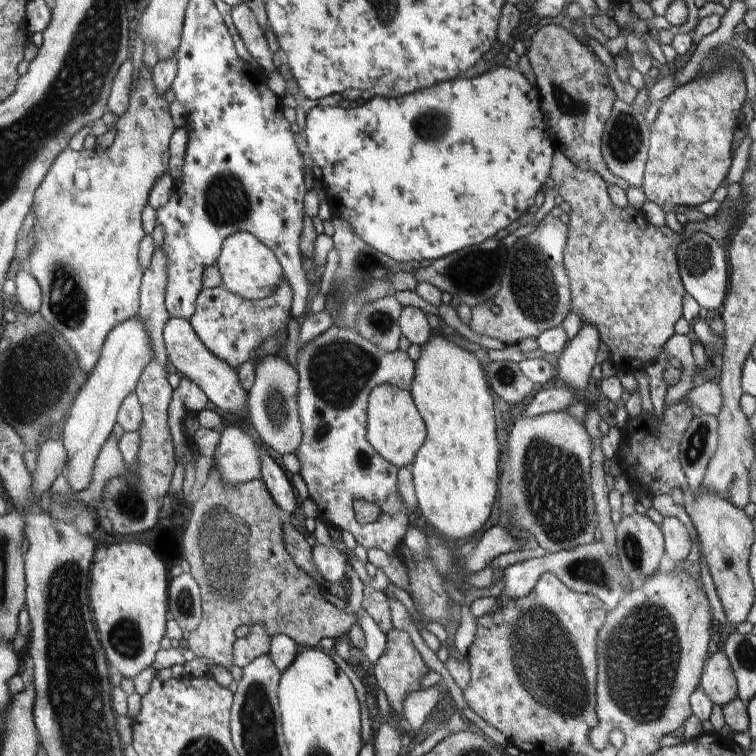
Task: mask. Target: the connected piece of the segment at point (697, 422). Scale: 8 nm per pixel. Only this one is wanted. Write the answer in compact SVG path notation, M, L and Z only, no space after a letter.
M704 413L694 415L679 444L679 462L694 496L700 494L700 486L706 468L718 448L717 417Z

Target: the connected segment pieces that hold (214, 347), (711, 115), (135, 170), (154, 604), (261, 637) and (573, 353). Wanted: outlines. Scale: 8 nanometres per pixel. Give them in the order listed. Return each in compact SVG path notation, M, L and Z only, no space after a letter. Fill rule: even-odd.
M286 279L282 280L280 288L276 288L274 292L276 294L268 298L250 301L235 296L225 286L203 288L198 294L190 324L196 336L216 358L238 370L241 364L252 358L254 350L260 347L266 338L276 336L276 340L282 345L280 352L283 352L287 340L287 323L291 320L293 292Z
M726 62L720 70L714 70L702 78L695 78L676 87L674 93L662 100L657 119L650 125L648 160L645 164L642 190L648 201L656 203L666 212L674 211L676 205L688 208L700 206L712 198L716 188L722 184L730 170L732 140L740 126L740 110L746 100L746 82L738 64Z
M142 62L138 76L137 86L129 95L128 110L119 117L114 125L116 127L116 136L113 144L106 149L92 148L92 150L84 149L82 151L74 151L70 149L70 147L66 147L56 157L51 169L48 170L48 174L46 174L46 178L40 183L36 192L34 192L34 200L30 209L34 217L34 224L31 228L31 237L32 240L34 240L34 246L32 246L30 254L28 254L28 258L26 258L25 268L36 278L36 282L40 282L40 286L42 286L42 304L39 312L42 314L42 318L44 318L54 330L58 330L58 332L62 334L62 338L64 338L64 340L68 342L68 346L74 350L80 368L84 368L84 370L88 372L88 375L91 370L94 370L94 366L96 366L100 358L100 353L102 352L102 347L104 346L104 341L108 333L121 322L138 314L140 306L140 285L142 284L142 277L145 271L138 262L140 242L145 235L145 230L142 228L141 214L144 206L148 203L148 196L150 196L156 180L158 180L162 174L166 174L168 170L170 139L177 129L169 113L169 104L166 102L164 94L158 94L158 92L156 92L152 70L148 70L148 68L144 66L144 62Z
M133 541L110 544L101 550L90 572L89 603L93 616L96 616L94 623L97 637L104 647L108 664L114 666L122 677L132 679L148 666L153 666L156 653L161 649L160 640L166 636L166 612L168 612L166 566L148 544Z
M254 624L254 626L249 626L249 631L246 637L237 638L234 641L233 662L240 668L248 666L248 663L260 656L268 655L269 651L271 638L268 636L266 628L262 624Z
M583 322L582 328L572 340L567 342L566 349L562 351L562 356L558 360L556 378L559 384L572 390L588 388L588 380L596 364L596 352L600 341L598 330Z

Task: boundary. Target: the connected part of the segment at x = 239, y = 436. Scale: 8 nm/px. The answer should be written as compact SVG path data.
M239 427L224 428L213 460L220 477L230 486L238 486L262 478L258 446Z

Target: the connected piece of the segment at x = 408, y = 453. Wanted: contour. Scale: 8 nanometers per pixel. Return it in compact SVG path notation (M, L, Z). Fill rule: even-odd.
M392 384L378 385L371 390L367 404L366 430L366 440L370 442L370 446L397 469L410 468L427 436L426 425L410 391Z

